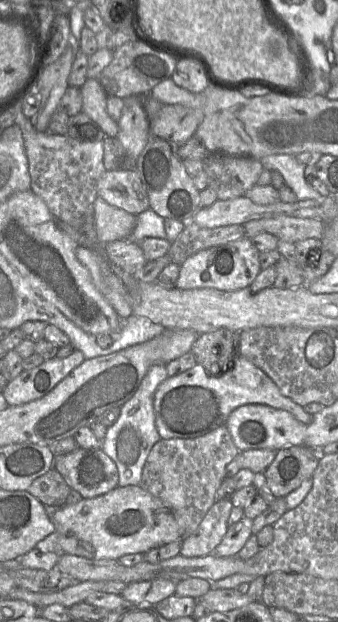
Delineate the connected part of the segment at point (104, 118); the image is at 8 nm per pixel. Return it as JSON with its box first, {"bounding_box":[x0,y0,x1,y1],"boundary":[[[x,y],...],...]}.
{"bounding_box":[80,79,118,138],"boundary":[[[87,79],[80,87],[80,90],[83,98],[82,112],[95,121],[106,136],[117,138],[118,123],[107,113],[106,102],[108,95],[99,80]]]}

